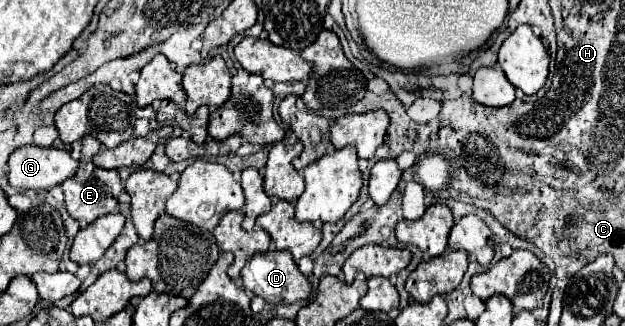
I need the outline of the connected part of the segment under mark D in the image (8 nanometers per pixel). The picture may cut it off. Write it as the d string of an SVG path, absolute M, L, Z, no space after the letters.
M265 251L253 255L245 267L241 269L241 279L243 279L243 289L251 295L263 297L267 303L295 303L295 301L305 301L311 295L311 283L309 279L297 269L293 257L289 251Z

